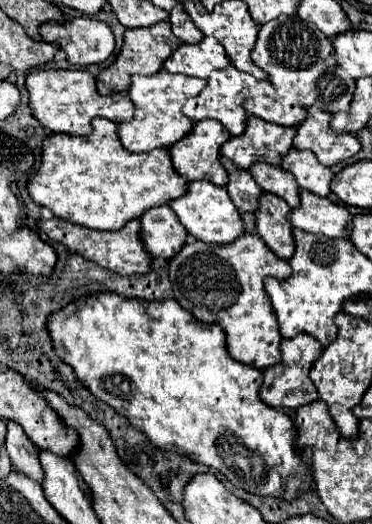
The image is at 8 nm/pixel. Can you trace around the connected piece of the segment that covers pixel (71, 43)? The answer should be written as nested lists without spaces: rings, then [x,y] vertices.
[[[75,17],[69,23],[45,23],[39,31],[43,41],[59,43],[73,65],[97,65],[107,61],[115,51],[113,31],[97,19]]]

